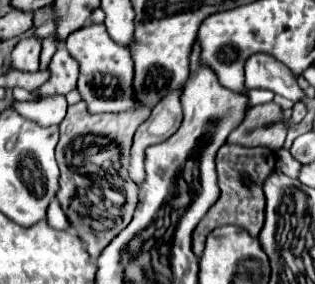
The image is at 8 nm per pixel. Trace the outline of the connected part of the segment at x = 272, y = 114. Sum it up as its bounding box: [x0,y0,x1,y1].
[229,102,287,152]

